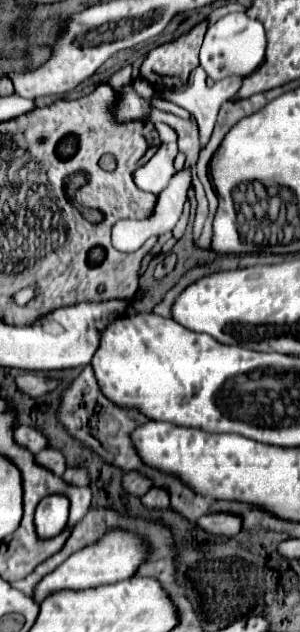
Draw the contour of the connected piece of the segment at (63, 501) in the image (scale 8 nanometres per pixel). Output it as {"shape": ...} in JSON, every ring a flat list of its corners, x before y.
{"shape":[[50,495,48,499,42,499,36,509,36,535,42,539,60,535,68,521,68,505,70,503,64,495]]}

